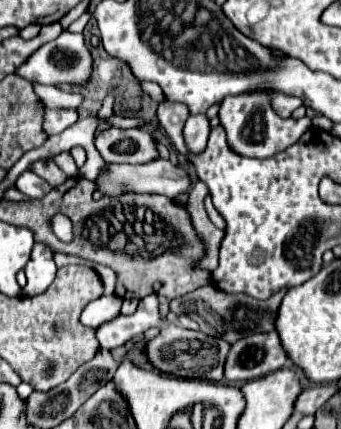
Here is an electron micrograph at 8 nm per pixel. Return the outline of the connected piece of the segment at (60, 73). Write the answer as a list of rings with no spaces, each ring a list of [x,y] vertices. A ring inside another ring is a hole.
[[[61,32],[59,38],[55,38],[53,42],[47,42],[45,46],[41,46],[41,48],[17,70],[19,76],[23,76],[25,80],[31,80],[31,82],[49,84],[49,86],[69,84],[69,86],[79,86],[79,88],[87,88],[87,84],[89,84],[89,80],[91,80],[91,72],[93,72],[91,48],[87,46],[83,34],[73,34],[73,32]]]

